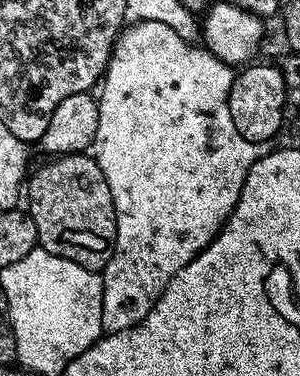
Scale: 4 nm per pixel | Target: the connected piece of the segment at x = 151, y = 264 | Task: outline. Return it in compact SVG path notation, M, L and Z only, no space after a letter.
M141 21L130 24L115 41L115 48L111 50L111 60L107 63L107 69L103 73L101 86L98 88L97 102L99 109L99 124L93 144L93 158L105 173L105 181L109 185L109 193L113 193L113 205L117 217L117 237L113 257L109 257L107 266L103 268L103 308L101 309L101 321L104 332L124 331L133 325L140 323L153 309L153 305L161 297L161 293L169 285L169 281L177 272L189 265L197 253L201 253L212 241L219 236L219 230L227 224L227 219L233 213L237 205L239 195L247 180L249 169L265 154L262 143L256 143L254 139L247 139L233 125L233 117L229 113L229 93L235 80L236 72L232 64L221 61L212 51L202 45L183 39L170 23L161 21Z

